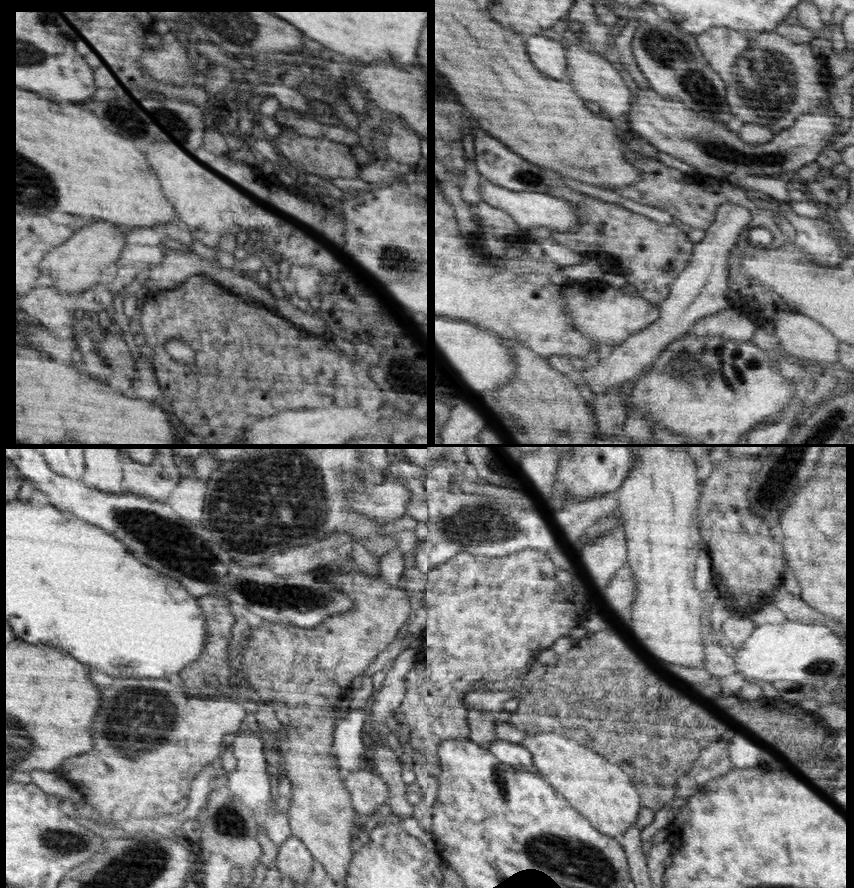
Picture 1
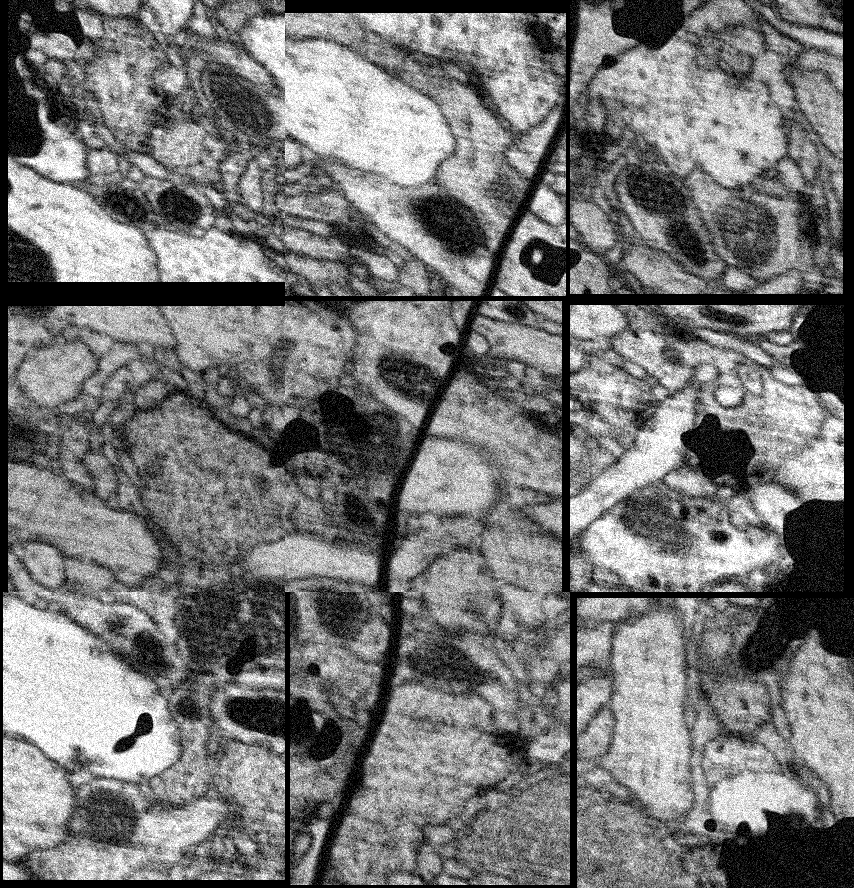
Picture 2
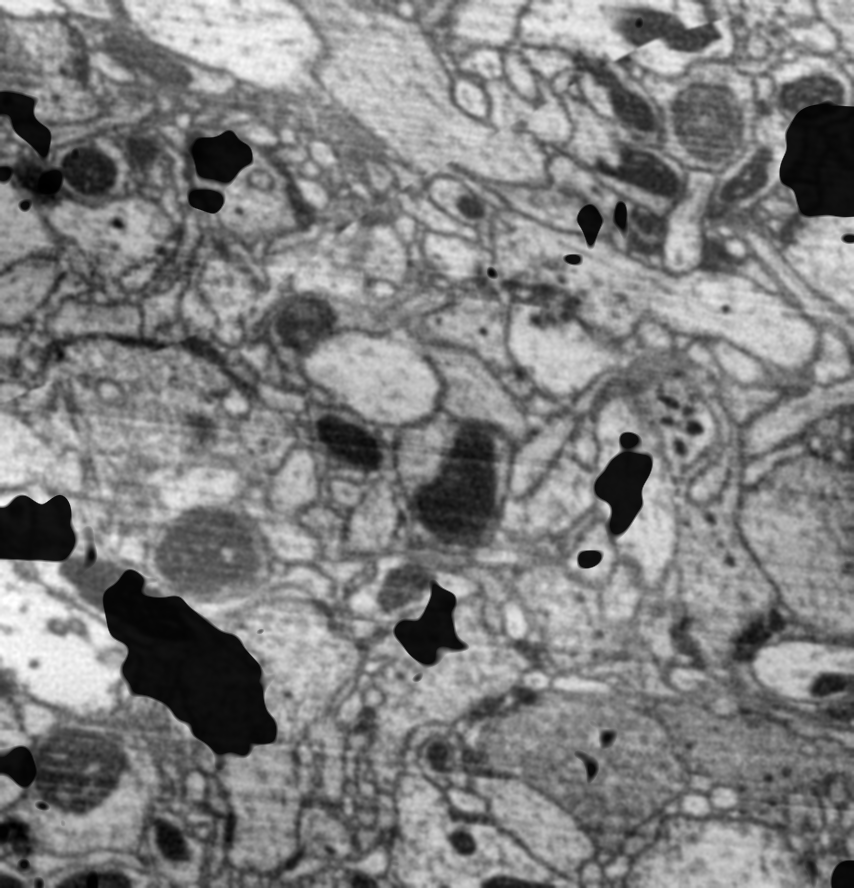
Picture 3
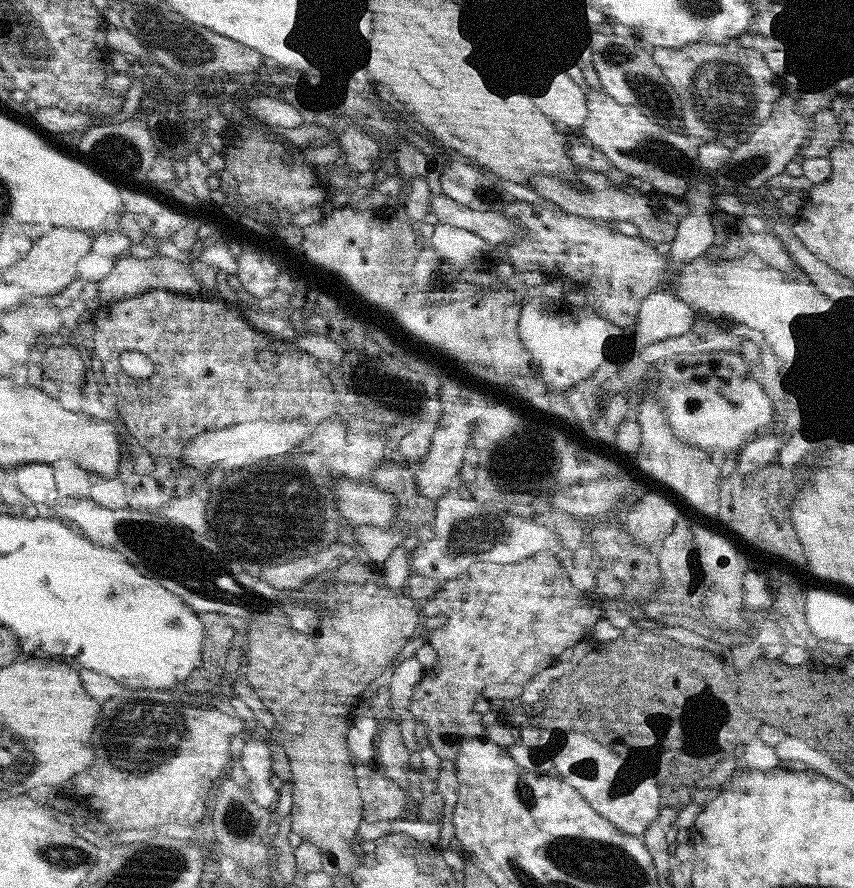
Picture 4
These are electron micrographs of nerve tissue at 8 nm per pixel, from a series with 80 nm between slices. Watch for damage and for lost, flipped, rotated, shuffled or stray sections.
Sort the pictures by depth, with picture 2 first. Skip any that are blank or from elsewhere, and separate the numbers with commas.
2, 1, 4, 3

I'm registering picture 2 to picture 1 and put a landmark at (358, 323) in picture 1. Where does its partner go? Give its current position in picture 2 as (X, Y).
(319, 459)

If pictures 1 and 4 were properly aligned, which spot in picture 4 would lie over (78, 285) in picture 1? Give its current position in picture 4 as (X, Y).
(34, 300)

